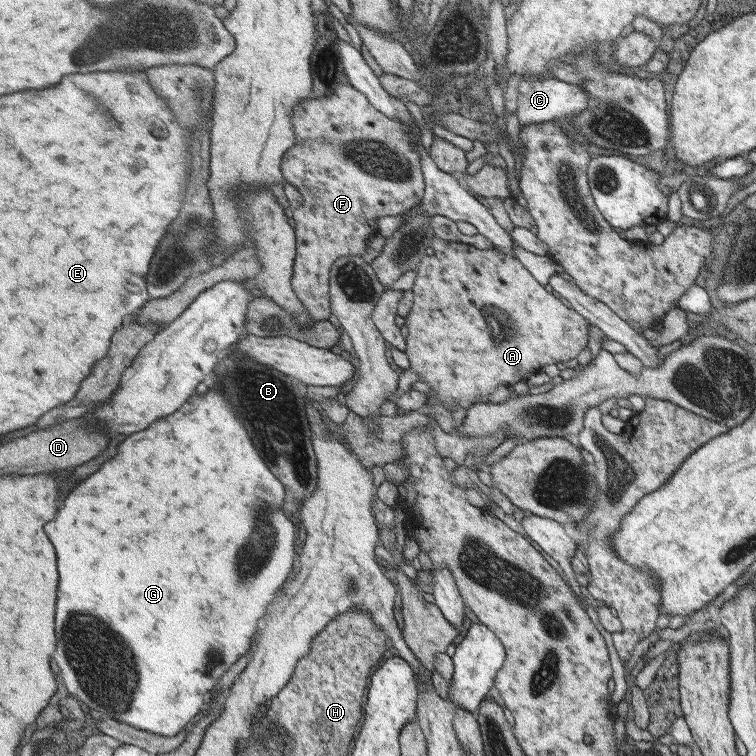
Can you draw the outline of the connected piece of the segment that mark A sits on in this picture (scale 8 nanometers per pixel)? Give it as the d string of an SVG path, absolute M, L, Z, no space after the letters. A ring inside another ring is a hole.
M431 236L430 247L433 250L433 255L421 254L420 266L415 267L414 270L415 280L410 289L413 292L413 305L409 308L409 314L404 318L404 324L407 326L404 353L407 356L410 370L420 376L421 382L429 385L430 391L426 396L433 396L433 399L449 412L461 408L459 402L470 401L471 404L479 402L482 396L492 393L498 384L510 386L517 384L517 381L524 381L529 373L542 368L545 364L577 360L577 356L581 356L581 352L585 352L585 348L589 348L586 340L587 330L590 327L588 320L570 308L569 303L557 295L558 292L554 290L551 283L541 284L541 280L537 280L537 276L533 276L533 272L529 272L529 268L525 268L525 264L521 264L521 260L501 251L495 251L494 248L479 249L467 243L446 241L435 236Z

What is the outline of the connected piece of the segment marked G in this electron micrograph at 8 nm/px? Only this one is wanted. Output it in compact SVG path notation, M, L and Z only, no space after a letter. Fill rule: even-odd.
M217 388L203 396L193 396L193 400L177 410L177 414L163 417L149 428L129 435L119 446L119 454L109 460L99 474L95 472L85 480L85 484L79 484L79 488L69 494L67 504L59 510L57 520L45 526L57 548L63 576L57 592L57 652L53 660L61 668L59 676L69 695L86 704L96 716L107 716L139 730L163 736L175 736L189 723L196 721L197 715L209 703L221 677L233 664L250 653L251 642L260 628L257 624L259 618L265 616L269 605L276 599L275 592L284 587L283 584L297 569L297 548L302 548L301 536L297 536L297 524L289 520L287 512L281 512L283 502L283 484L267 468L245 426L233 414L231 404Z

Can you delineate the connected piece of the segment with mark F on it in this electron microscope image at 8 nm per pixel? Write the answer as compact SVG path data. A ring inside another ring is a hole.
M349 84L339 85L337 91L329 93L328 96L323 96L322 98L313 98L313 96L311 96L309 100L300 102L298 106L293 108L293 124L295 124L299 141L297 141L295 147L291 147L291 150L287 152L285 164L281 166L281 170L283 170L285 178L287 178L287 182L291 182L293 186L297 186L297 188L303 192L305 202L303 202L301 208L289 210L289 212L293 212L293 216L295 216L295 218L292 219L297 222L297 258L295 259L292 284L299 298L303 301L309 313L312 314L312 320L314 322L324 321L329 318L330 314L333 314L331 301L331 282L333 282L331 279L331 267L333 267L333 263L342 256L363 254L363 250L365 250L365 240L375 232L375 220L377 220L379 216L395 216L399 213L406 212L418 204L420 198L423 196L424 179L421 172L419 172L420 154L417 154L417 152L413 150L413 142L415 142L415 134L418 134L418 129L413 129L413 135L411 135L411 129L409 129L405 123L401 123L399 119L391 119L391 117L377 110L375 106L367 100L364 93L359 92ZM411 166L417 166L417 172L413 172Z

